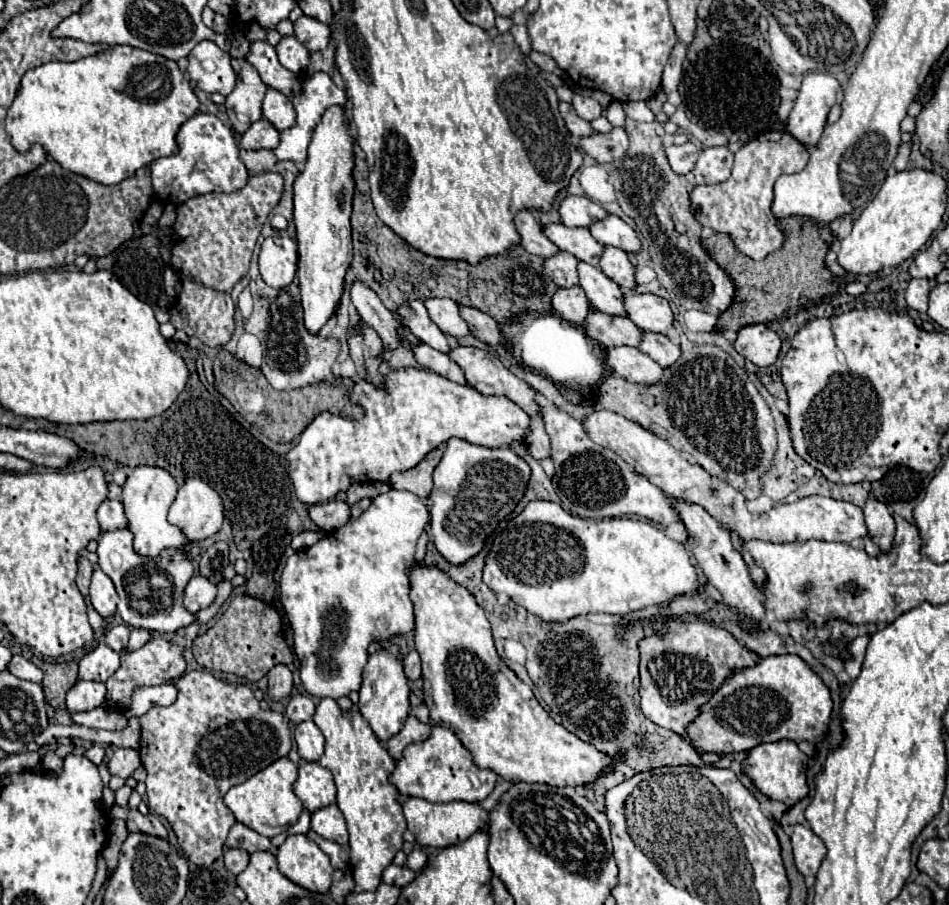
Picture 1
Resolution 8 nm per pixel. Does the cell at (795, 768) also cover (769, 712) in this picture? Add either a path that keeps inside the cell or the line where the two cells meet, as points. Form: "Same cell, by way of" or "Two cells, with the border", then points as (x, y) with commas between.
Two cells, with the border (748, 752), (757, 747), (757, 745), (761, 745), (761, 743), (774, 743), (783, 739), (788, 739), (798, 744)

